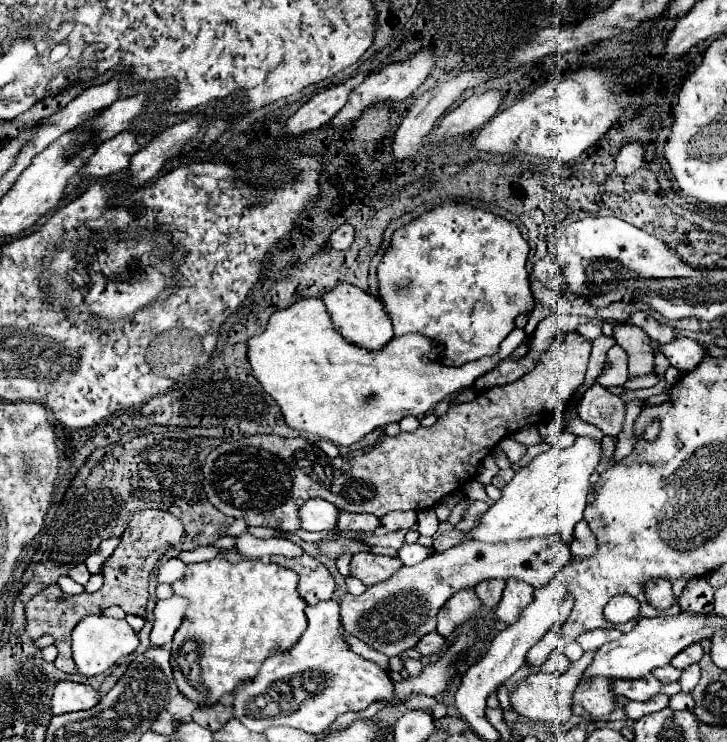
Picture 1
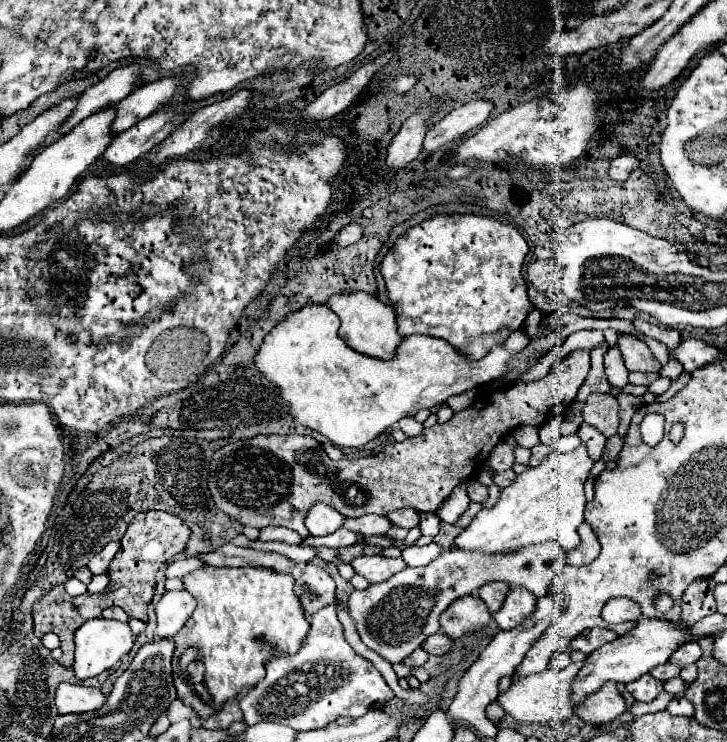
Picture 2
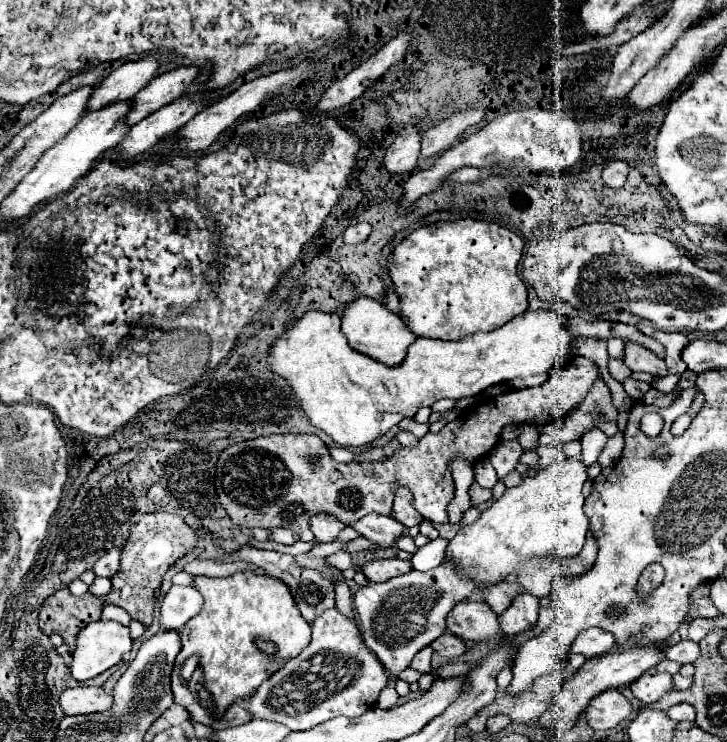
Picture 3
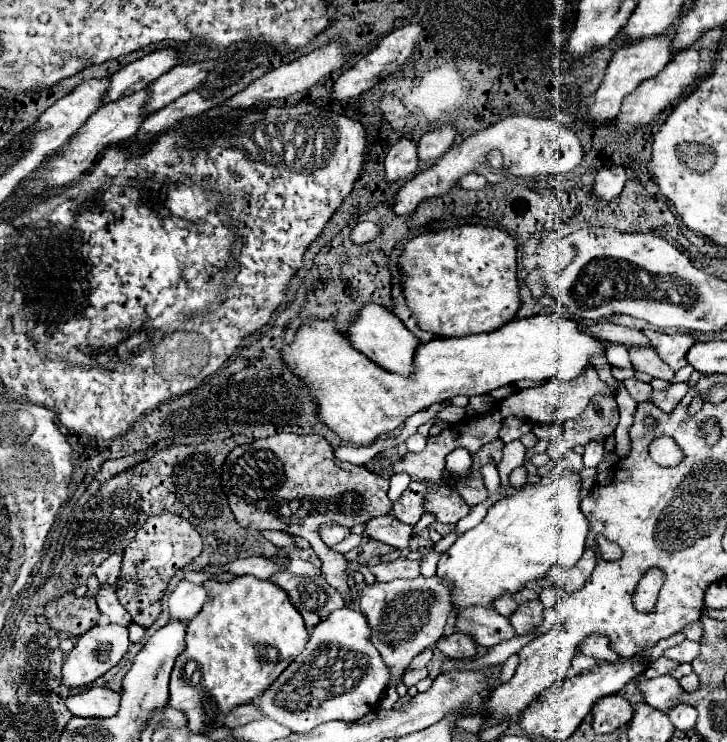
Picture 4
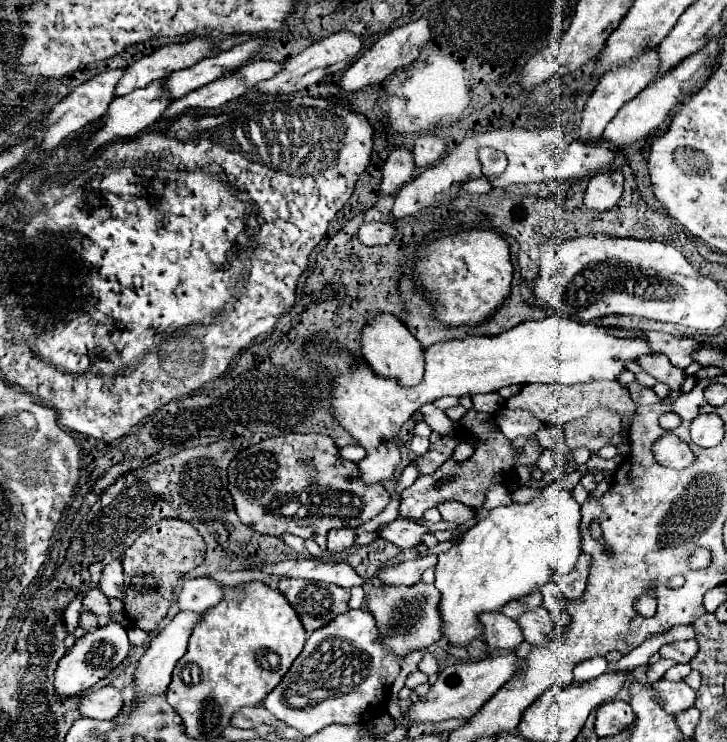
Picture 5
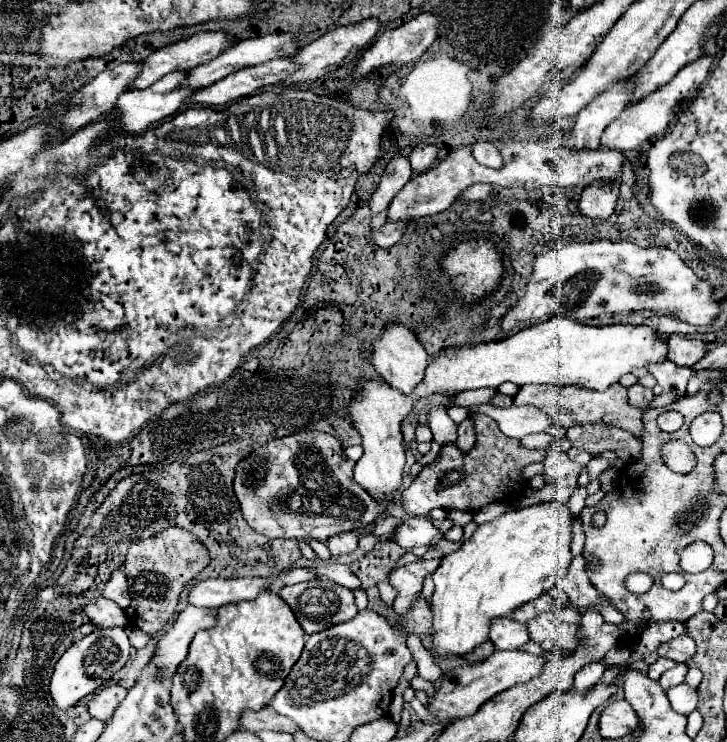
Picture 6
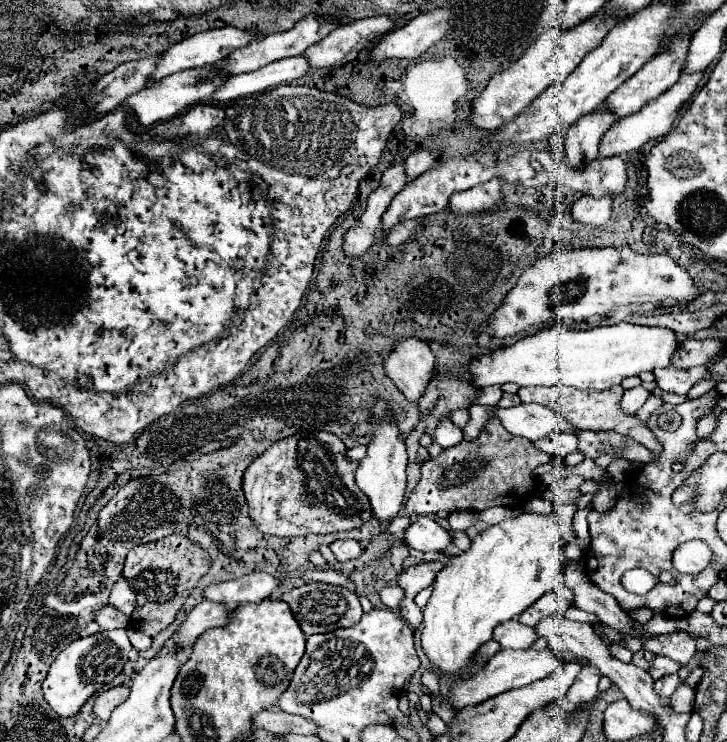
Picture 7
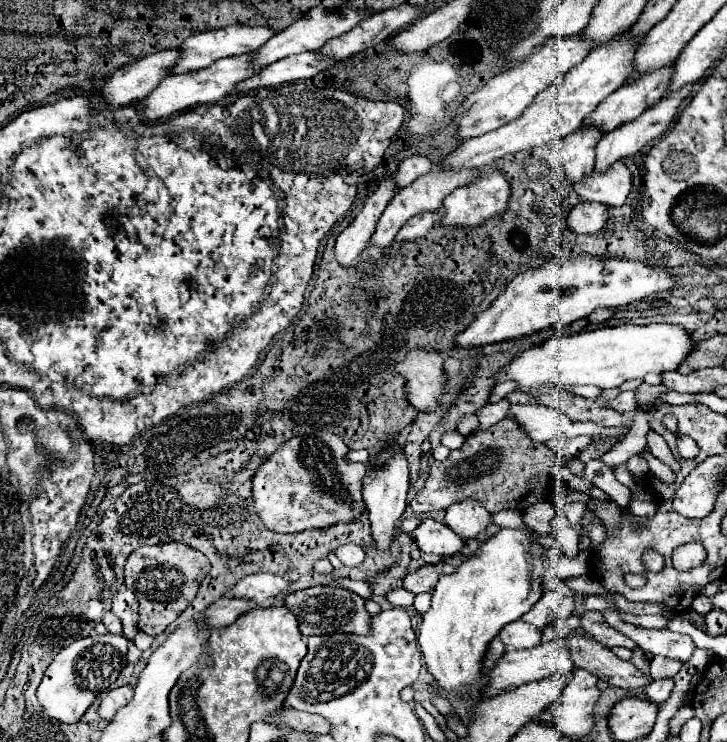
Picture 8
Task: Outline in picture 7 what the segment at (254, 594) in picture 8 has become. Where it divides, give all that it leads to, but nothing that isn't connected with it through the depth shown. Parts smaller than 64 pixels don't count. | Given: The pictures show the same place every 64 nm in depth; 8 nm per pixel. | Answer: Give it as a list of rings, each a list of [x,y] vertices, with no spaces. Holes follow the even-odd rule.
[[[254,572],[238,580],[224,582],[224,584],[212,584],[204,592],[204,596],[206,600],[212,600],[212,602],[238,606],[238,604],[248,604],[248,602],[262,602],[270,598],[276,588],[278,588],[278,578],[266,572]]]

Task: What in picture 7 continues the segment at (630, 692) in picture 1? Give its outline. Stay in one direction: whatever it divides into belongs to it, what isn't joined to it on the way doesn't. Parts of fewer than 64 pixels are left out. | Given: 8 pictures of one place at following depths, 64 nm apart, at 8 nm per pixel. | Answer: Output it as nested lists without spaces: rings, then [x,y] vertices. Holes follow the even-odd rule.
[[[682,684],[676,688],[676,692],[670,698],[670,704],[674,712],[692,712],[694,708],[694,688]]]

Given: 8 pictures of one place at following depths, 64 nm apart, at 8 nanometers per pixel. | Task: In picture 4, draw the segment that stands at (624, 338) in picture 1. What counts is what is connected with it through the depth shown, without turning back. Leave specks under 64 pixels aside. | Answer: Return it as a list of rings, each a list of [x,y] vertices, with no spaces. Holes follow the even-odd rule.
[[[632,348],[630,352],[630,360],[634,364],[636,370],[640,372],[650,372],[652,378],[660,378],[660,380],[670,380],[674,378],[672,368],[668,368],[668,364],[658,356],[656,350],[652,348]]]

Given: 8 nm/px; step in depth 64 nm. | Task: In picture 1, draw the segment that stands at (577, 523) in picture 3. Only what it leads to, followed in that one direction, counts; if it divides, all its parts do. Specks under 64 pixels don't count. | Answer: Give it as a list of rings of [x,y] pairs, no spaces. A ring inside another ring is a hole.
[[[576,438],[576,444],[570,448],[552,446],[548,452],[538,454],[502,488],[502,498],[478,518],[478,524],[464,534],[464,540],[500,544],[558,534],[562,542],[570,544],[574,540],[574,526],[582,520],[586,508],[588,478],[598,466],[600,456],[600,444],[590,438]]]

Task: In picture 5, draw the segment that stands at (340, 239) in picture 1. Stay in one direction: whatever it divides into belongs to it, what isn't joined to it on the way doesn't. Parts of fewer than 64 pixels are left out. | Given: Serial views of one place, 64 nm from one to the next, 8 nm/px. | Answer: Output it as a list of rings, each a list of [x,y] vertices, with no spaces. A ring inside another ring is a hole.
[[[366,222],[358,230],[358,238],[366,246],[386,246],[392,242],[394,236],[396,236],[396,226],[384,222]]]

